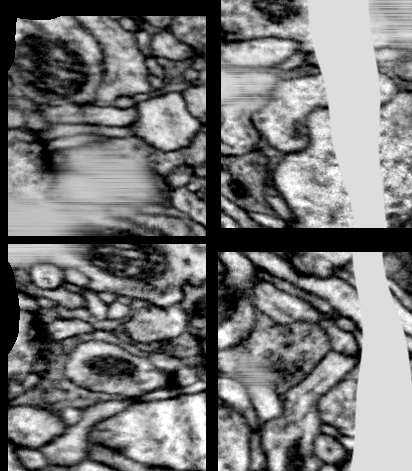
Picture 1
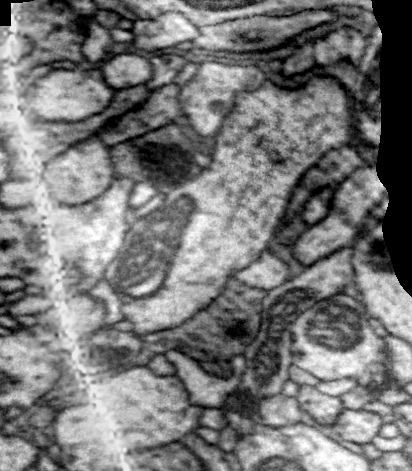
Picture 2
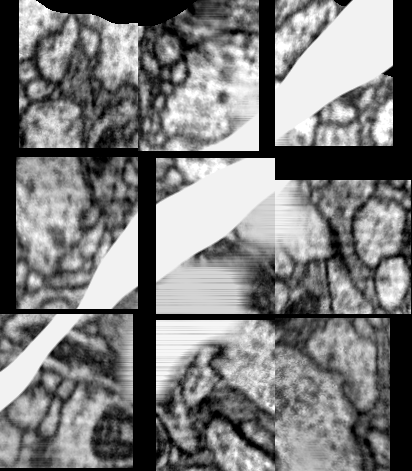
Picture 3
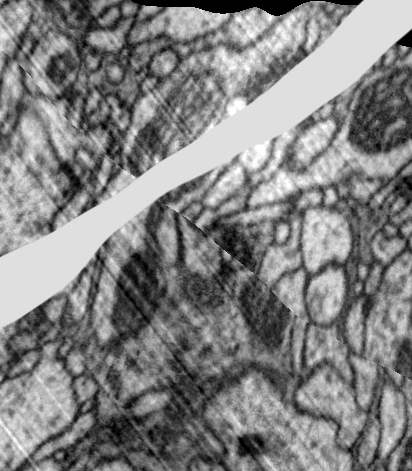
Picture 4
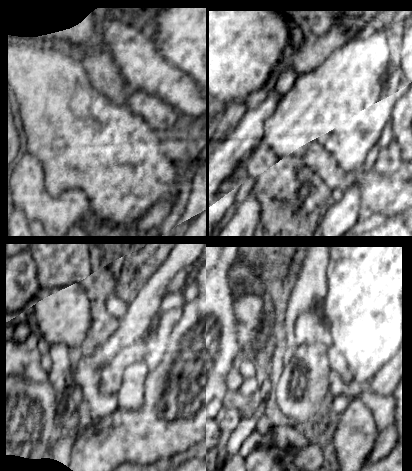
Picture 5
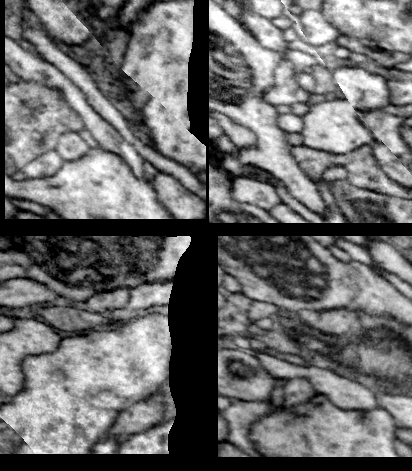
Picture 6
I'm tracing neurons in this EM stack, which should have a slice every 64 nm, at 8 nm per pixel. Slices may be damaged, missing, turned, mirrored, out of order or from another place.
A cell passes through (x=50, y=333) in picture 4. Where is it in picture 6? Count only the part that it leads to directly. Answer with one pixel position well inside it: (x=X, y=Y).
(x=23, y=205)

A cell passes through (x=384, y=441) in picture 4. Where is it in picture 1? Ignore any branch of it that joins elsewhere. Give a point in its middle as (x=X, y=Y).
(x=256, y=52)

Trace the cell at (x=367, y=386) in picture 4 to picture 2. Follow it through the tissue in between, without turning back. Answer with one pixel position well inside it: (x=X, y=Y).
(x=166, y=67)

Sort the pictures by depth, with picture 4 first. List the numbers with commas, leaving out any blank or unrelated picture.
4, 6, 5, 1, 3, 2

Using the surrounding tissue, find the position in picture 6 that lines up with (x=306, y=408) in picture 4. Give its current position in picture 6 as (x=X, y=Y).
(x=21, y=381)

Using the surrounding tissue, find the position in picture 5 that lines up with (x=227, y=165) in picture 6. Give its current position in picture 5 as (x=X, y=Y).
(x=107, y=412)

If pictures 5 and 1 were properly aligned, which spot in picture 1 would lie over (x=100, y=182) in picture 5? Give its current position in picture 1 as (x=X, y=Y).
(x=322, y=161)

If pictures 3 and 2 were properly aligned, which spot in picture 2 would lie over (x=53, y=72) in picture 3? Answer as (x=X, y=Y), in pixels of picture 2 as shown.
(x=25, y=447)

